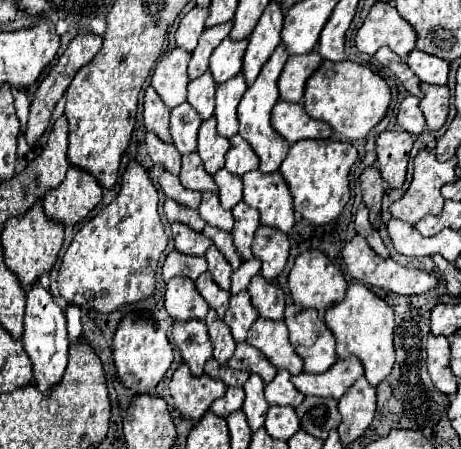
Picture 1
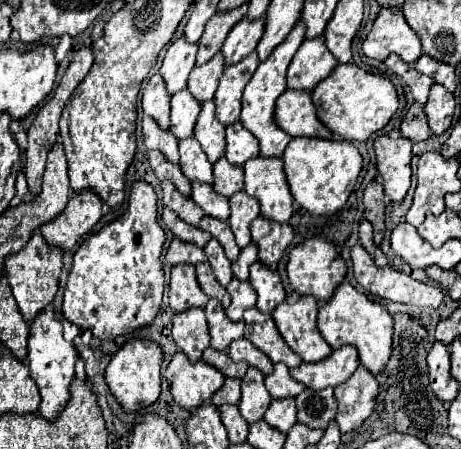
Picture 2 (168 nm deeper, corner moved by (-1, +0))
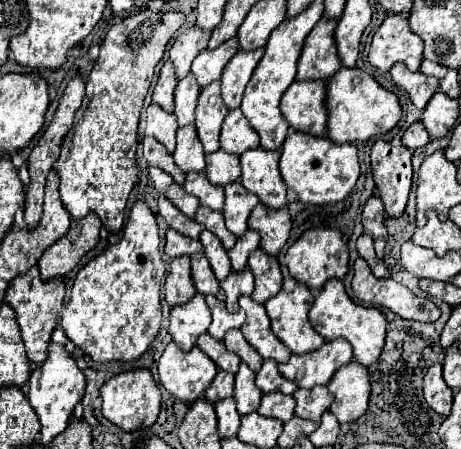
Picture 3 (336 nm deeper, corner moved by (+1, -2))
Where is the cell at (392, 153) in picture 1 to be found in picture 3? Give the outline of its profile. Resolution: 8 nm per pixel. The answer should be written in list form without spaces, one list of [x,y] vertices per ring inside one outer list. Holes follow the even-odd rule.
[[[383,139],[371,145],[371,169],[373,181],[379,189],[379,197],[389,217],[399,217],[405,211],[411,191],[413,167],[411,151],[403,145],[395,147]]]

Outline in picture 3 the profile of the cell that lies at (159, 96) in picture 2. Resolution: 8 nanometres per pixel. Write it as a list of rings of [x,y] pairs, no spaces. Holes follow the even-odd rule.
[[[165,61],[161,73],[159,73],[159,79],[157,79],[157,85],[155,85],[155,91],[153,91],[153,103],[161,105],[165,111],[173,111],[175,103],[173,103],[173,91],[177,87],[177,77],[175,77],[175,67],[171,61]]]

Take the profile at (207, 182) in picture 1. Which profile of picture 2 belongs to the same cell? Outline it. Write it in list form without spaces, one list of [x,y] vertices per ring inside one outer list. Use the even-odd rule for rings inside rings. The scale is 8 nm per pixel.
[[[195,137],[179,141],[179,153],[181,153],[181,171],[189,181],[201,181],[213,185],[213,165],[207,161],[207,155],[203,153],[199,141]]]

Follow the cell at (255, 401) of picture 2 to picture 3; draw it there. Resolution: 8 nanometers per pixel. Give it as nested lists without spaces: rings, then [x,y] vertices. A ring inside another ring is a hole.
[[[241,363],[239,371],[235,373],[235,403],[237,403],[237,411],[239,415],[247,415],[259,409],[261,403],[261,391],[255,385],[255,373],[245,367],[245,363]]]

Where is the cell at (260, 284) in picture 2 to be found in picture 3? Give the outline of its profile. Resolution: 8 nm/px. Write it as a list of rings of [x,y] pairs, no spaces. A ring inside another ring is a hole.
[[[255,249],[249,255],[247,263],[255,275],[255,291],[251,299],[257,303],[265,303],[281,289],[281,269],[279,269],[277,257],[265,255],[265,251]]]

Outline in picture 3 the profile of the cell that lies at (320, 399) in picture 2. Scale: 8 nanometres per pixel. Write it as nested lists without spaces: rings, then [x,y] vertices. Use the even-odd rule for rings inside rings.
[[[313,387],[313,389],[297,389],[293,393],[297,407],[295,407],[295,415],[303,417],[303,419],[313,419],[319,421],[321,415],[329,409],[329,405],[333,403],[333,395],[329,393],[327,387]]]

